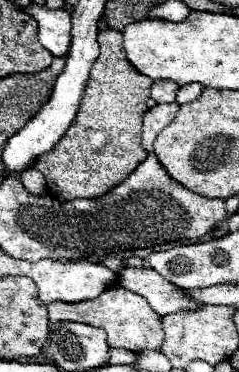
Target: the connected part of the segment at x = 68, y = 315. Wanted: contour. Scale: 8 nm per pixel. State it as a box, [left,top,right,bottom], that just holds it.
[48,285,164,353]

